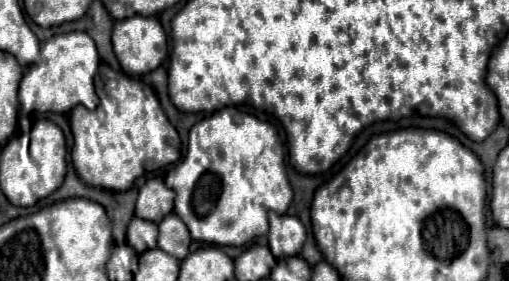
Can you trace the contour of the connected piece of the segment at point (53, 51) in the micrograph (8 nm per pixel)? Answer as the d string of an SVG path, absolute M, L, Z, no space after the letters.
M67 32L49 38L41 44L41 62L25 72L18 89L21 109L31 117L31 112L59 112L65 114L77 104L95 110L99 98L95 94L93 78L99 67L99 54L95 42L87 32Z

